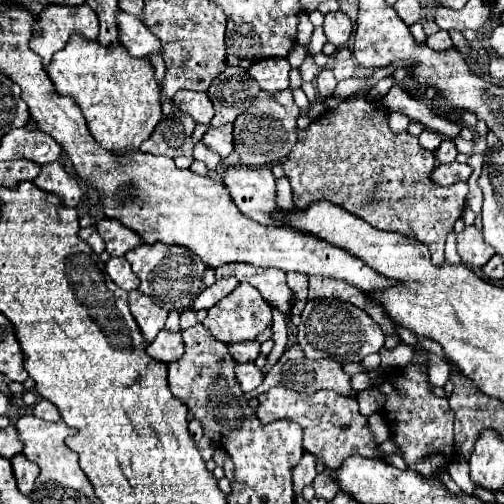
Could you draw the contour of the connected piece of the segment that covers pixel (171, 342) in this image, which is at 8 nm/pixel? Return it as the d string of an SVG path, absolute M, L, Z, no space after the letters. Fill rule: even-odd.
M162 329L158 337L146 347L146 353L162 363L172 363L184 353L184 341L182 333L172 333Z

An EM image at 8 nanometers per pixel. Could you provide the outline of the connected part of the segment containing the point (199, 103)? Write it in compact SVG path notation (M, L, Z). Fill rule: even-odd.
M180 91L174 97L174 105L182 109L184 113L192 115L198 123L210 123L214 117L214 107L208 97L208 93L198 93L198 91Z

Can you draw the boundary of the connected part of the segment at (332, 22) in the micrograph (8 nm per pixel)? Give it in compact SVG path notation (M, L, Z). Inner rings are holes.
M336 11L336 13L328 13L326 19L324 19L324 31L326 31L326 37L330 43L334 43L336 47L342 47L350 41L350 35L352 35L352 21L348 15L344 15L342 11Z

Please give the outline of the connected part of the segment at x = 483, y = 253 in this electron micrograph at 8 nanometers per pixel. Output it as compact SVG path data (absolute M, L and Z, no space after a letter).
M474 225L458 233L458 255L466 265L480 269L490 261L494 253L496 251L484 241L482 231L478 231Z

